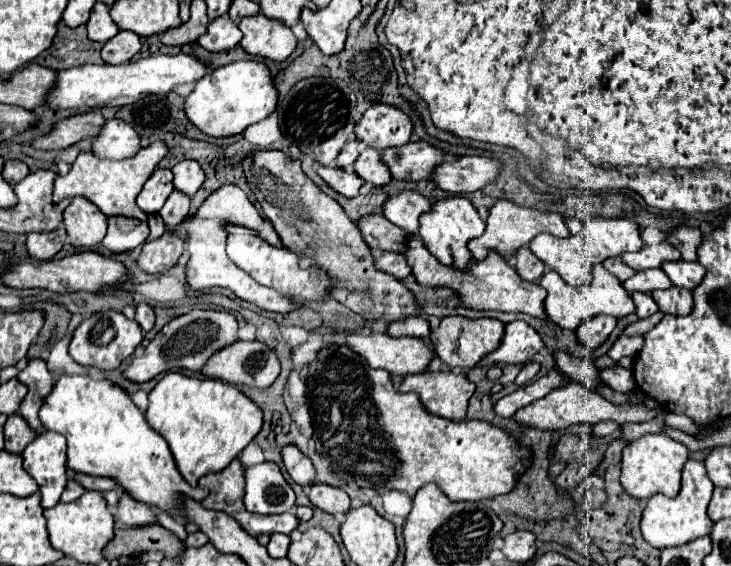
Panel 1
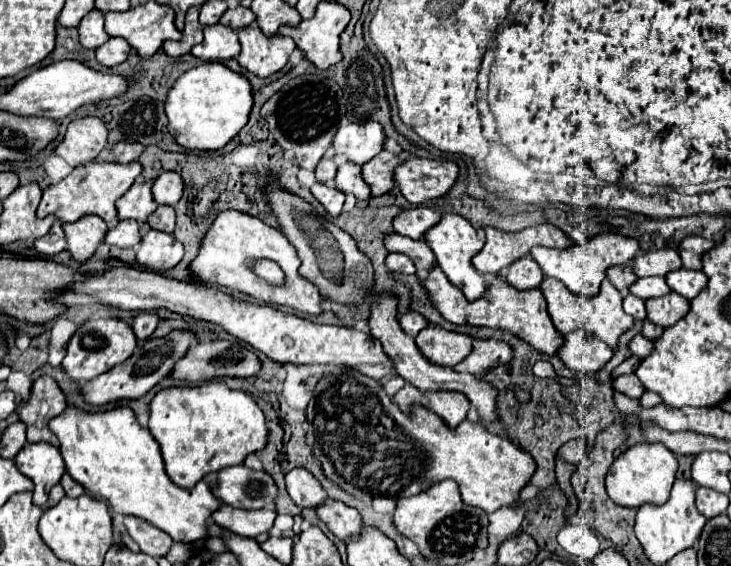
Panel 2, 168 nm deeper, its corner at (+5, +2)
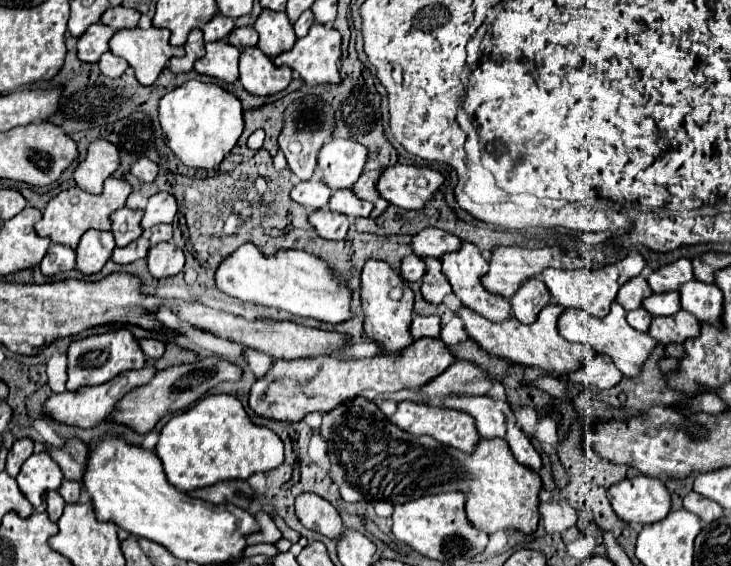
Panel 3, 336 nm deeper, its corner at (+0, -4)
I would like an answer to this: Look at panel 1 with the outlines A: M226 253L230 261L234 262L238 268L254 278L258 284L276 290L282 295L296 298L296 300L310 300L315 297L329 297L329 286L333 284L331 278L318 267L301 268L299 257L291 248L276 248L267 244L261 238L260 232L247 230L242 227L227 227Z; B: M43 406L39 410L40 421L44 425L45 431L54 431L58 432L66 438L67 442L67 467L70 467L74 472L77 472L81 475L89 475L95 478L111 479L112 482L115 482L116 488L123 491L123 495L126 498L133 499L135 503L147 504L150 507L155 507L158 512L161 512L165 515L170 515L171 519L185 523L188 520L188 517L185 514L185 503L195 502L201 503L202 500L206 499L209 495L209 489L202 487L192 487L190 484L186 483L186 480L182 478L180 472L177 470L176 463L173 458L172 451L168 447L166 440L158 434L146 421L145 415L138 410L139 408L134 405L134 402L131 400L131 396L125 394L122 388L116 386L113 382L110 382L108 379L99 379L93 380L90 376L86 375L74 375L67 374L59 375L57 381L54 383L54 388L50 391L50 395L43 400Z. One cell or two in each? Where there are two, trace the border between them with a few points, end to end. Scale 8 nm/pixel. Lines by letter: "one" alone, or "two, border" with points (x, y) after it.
A: one
B: one

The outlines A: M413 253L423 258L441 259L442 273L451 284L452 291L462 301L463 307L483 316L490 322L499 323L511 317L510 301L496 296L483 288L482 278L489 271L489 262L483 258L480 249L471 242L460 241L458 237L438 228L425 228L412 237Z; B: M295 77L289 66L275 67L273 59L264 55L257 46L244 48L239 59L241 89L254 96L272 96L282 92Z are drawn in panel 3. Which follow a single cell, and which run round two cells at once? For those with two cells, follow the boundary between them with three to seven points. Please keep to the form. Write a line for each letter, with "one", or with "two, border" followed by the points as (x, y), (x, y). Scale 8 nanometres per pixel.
A: two, border (462, 241), (456, 251), (446, 253), (441, 259)
B: one

